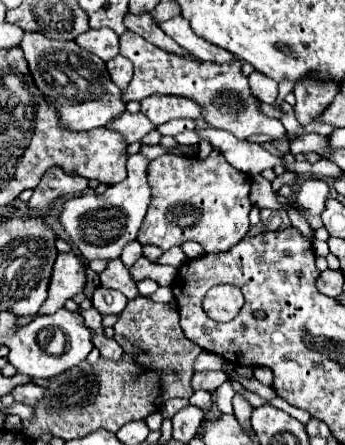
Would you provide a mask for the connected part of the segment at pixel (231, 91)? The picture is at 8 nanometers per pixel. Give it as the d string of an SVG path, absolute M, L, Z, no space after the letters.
M125 30L119 36L121 42L121 54L129 60L133 60L135 76L129 84L129 88L123 92L123 100L143 100L153 94L165 94L165 96L183 96L193 102L197 102L203 110L203 120L213 126L227 130L235 134L237 138L249 138L253 134L271 134L275 138L283 138L283 124L277 118L269 118L261 114L259 100L253 96L249 88L247 76L241 72L241 60L235 58L227 64L217 62L203 62L197 58L183 58L175 56L171 52L163 52L161 48L149 44L143 36Z

